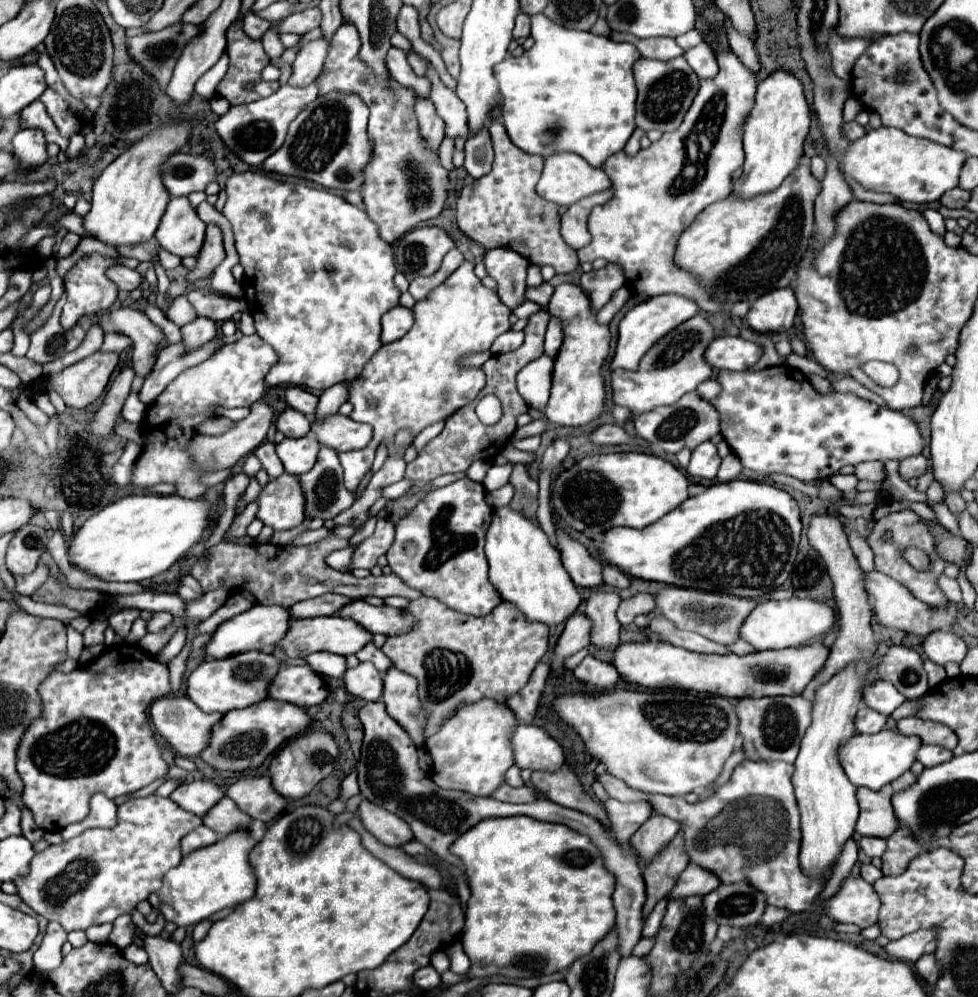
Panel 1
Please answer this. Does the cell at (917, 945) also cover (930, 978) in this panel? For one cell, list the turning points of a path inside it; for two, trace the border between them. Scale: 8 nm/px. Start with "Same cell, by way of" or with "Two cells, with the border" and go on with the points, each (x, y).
Two cells, with the border (912, 966), (913, 964), (916, 964), (916, 961), (920, 960), (920, 957), (922, 957), (922, 955), (934, 954)

